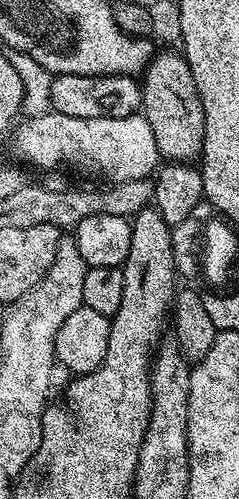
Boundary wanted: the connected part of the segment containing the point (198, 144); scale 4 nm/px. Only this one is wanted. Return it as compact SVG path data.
M159 49L140 78L142 88L142 117L148 120L148 128L152 128L152 137L156 140L159 155L166 162L197 163L202 157L204 148L204 104L200 100L200 92L196 92L196 80L192 80L192 68L188 68L185 57L177 49Z

